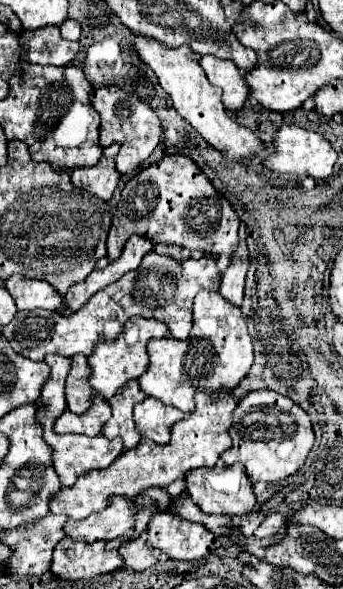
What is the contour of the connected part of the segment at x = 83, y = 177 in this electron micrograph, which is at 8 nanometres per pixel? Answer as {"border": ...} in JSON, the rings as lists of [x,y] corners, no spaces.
{"border":[[[120,145],[106,147],[102,157],[100,157],[100,161],[94,167],[86,167],[86,169],[74,171],[70,175],[72,177],[72,185],[82,189],[82,191],[88,191],[88,193],[96,195],[102,201],[112,199],[112,193],[116,191],[118,181],[120,181],[120,175],[114,169],[114,157],[118,153],[118,147]]]}

